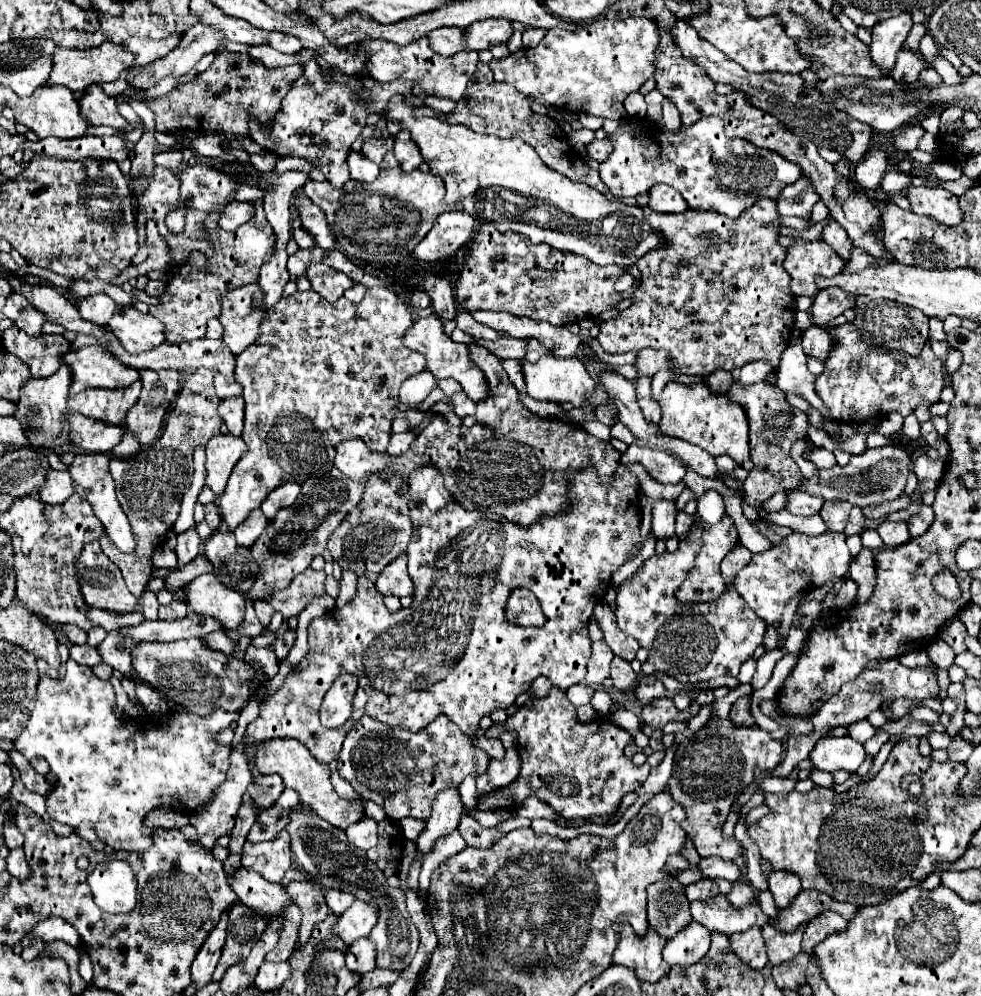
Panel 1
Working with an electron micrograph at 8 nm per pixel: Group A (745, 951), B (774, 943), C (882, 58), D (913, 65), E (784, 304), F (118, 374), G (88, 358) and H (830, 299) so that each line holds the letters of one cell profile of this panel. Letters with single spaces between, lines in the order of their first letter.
A
B
C
D
E
F G
H

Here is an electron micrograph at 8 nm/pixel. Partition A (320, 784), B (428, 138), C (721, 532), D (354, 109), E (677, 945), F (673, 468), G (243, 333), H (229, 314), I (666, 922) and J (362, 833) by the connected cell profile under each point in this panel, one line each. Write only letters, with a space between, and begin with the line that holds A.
A
B
C
D
E
F
G H
I
J

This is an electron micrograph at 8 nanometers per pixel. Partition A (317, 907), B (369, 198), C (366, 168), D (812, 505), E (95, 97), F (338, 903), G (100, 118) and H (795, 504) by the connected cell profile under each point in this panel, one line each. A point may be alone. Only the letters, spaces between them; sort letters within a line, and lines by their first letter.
A
B
C
D H
E G
F

